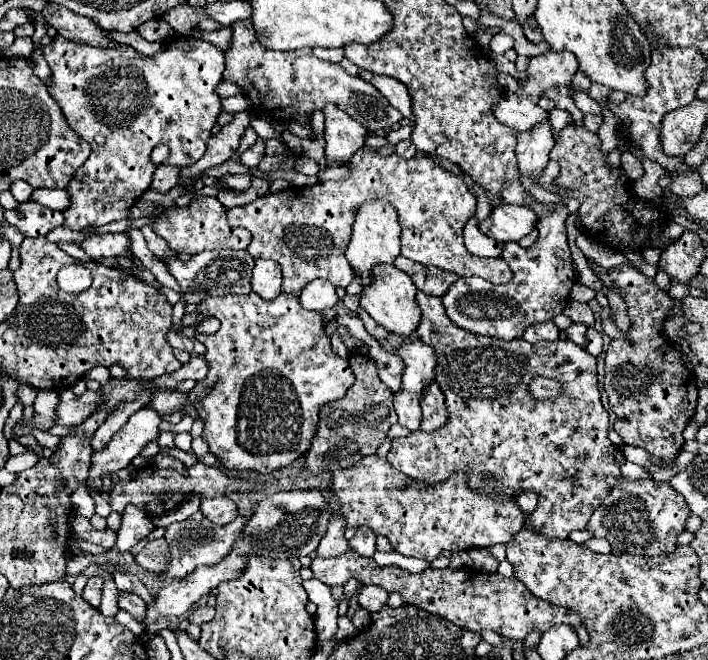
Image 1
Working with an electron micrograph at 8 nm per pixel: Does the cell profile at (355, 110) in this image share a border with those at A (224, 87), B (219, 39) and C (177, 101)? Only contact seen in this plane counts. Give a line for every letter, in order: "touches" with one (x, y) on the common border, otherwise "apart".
A: touches (235, 83)
B: touches (231, 40)
C: touches (224, 65)

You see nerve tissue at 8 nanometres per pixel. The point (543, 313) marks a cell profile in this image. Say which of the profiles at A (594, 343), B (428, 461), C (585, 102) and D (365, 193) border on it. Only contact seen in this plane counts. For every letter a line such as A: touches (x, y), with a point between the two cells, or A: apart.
A: apart
B: touches (473, 331)
C: apart
D: touches (490, 281)

